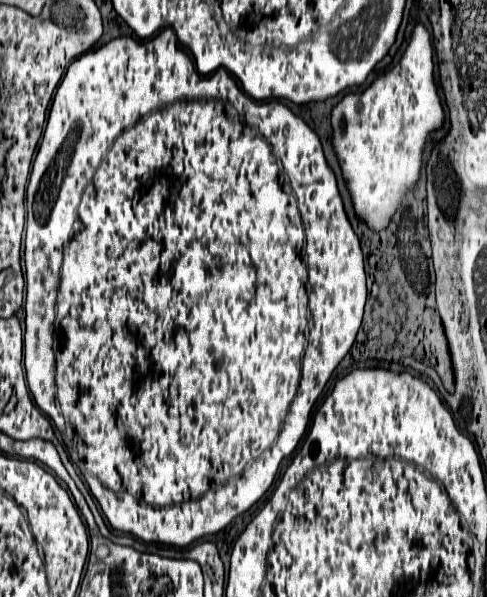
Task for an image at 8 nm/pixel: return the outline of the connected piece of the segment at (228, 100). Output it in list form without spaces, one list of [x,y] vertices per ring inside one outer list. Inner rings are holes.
[[[161,30],[149,40],[123,36],[103,44],[99,50],[79,56],[63,76],[33,162],[25,206],[25,368],[28,388],[36,406],[61,432],[71,462],[77,464],[91,494],[97,498],[105,518],[115,530],[129,532],[145,543],[179,547],[189,547],[207,534],[217,534],[239,514],[247,512],[269,490],[281,460],[292,455],[304,437],[315,400],[323,392],[333,370],[351,350],[355,334],[361,328],[367,300],[365,258],[359,236],[347,218],[335,174],[325,160],[319,136],[287,106],[279,102],[255,102],[245,96],[233,76],[223,68],[209,76],[199,74],[191,58],[183,52],[179,42],[175,42],[171,30]],[[243,114],[253,114],[259,130],[255,130]],[[275,160],[281,160],[283,172],[289,180],[287,184],[295,196],[283,190]],[[77,184],[87,186],[79,206],[73,210]]]

